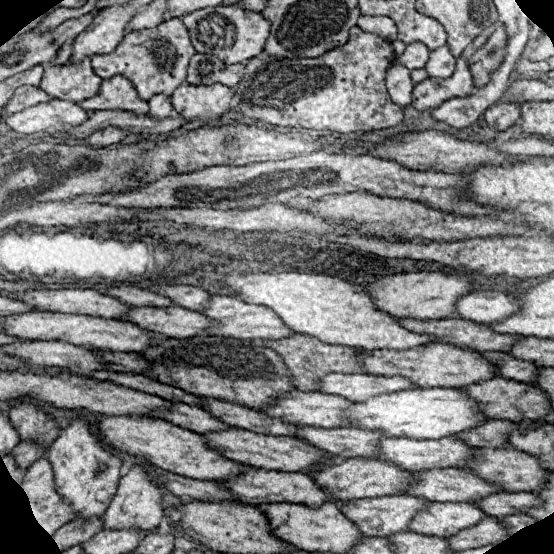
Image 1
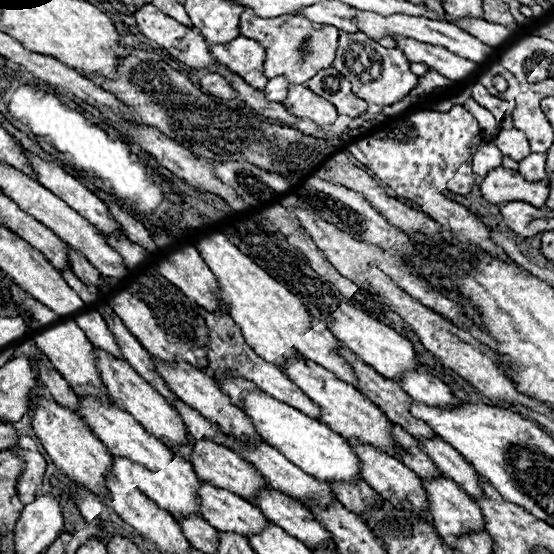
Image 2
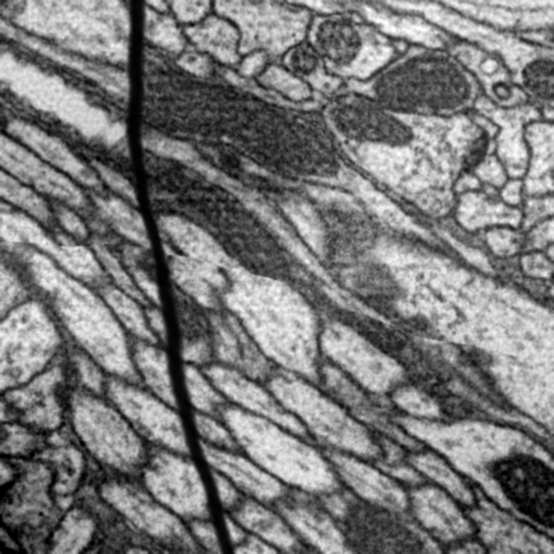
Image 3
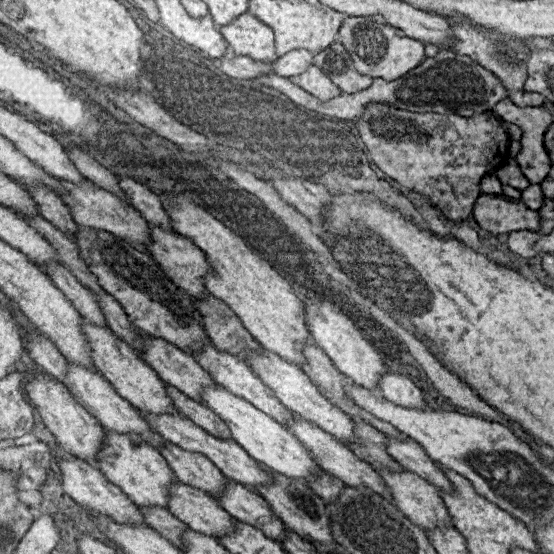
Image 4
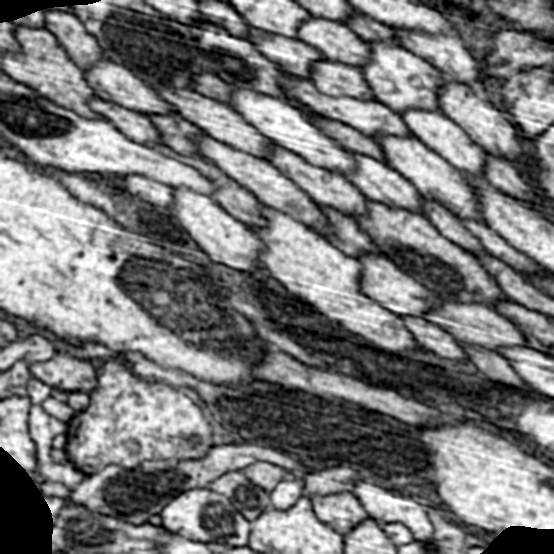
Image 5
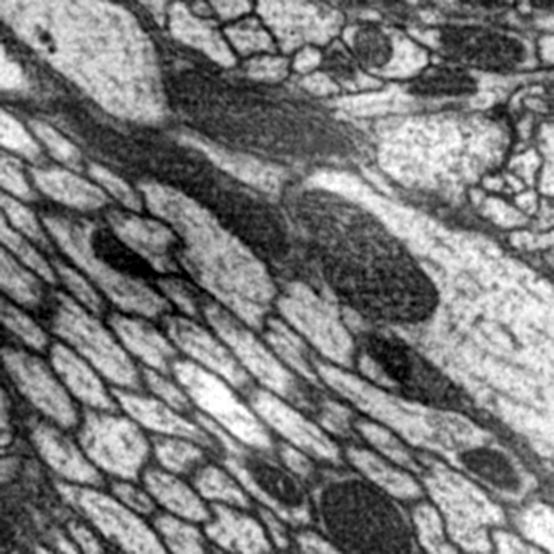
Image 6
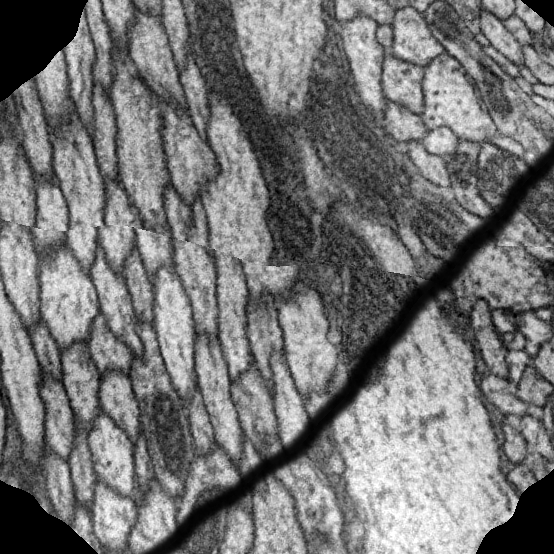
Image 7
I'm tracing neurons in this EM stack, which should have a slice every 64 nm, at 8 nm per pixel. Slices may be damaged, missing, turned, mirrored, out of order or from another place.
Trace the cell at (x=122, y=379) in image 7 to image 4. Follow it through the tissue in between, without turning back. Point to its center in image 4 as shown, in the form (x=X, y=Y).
(x=240, y=502)

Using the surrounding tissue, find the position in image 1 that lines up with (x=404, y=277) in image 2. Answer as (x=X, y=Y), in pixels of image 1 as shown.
(x=392, y=226)

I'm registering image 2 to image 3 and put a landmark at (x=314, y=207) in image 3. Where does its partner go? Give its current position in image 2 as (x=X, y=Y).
(x=321, y=209)

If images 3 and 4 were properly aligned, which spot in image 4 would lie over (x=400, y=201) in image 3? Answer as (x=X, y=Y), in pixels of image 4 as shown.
(x=423, y=203)

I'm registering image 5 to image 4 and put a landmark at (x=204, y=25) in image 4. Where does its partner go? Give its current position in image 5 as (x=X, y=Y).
(x=386, y=516)

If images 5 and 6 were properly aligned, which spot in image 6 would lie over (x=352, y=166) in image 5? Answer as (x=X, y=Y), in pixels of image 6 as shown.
(x=186, y=376)

